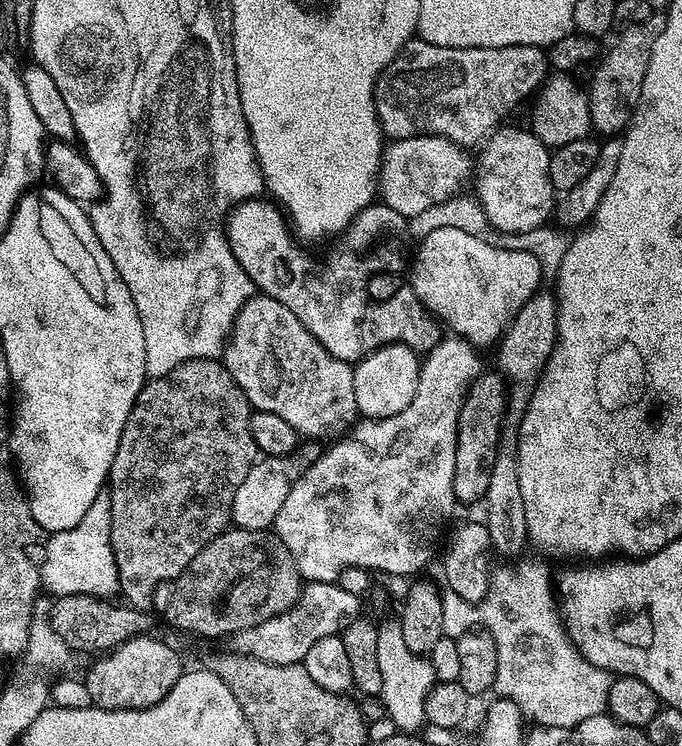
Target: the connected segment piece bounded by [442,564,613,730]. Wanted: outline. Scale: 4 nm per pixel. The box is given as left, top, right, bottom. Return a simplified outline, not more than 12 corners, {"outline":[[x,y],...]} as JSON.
{"outline":[[540,564],[498,567],[479,603],[444,605],[479,625],[495,691],[525,721],[575,730],[613,677],[572,645]]}

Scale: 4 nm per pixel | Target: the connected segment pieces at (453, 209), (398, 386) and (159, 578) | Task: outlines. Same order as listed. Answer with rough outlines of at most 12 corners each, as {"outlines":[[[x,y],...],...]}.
{"outlines":[[[458,194],[409,219],[421,240],[460,228],[494,248],[559,267],[572,241],[545,224],[504,233],[475,197]],[[388,344],[353,367],[359,415],[390,418],[413,401],[419,355]],[[219,359],[153,375],[106,481],[147,609],[229,527],[258,453]]]}

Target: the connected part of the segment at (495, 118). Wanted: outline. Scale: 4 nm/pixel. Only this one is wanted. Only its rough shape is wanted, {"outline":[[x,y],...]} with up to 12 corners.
{"outline":[[413,39],[376,83],[389,141],[479,145],[549,79],[538,46]]}

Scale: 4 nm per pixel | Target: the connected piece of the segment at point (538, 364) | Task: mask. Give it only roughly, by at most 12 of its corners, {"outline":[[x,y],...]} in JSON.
{"outline":[[540,290],[498,349],[508,387],[484,499],[491,547],[528,546],[519,426],[556,347],[557,306]]}

